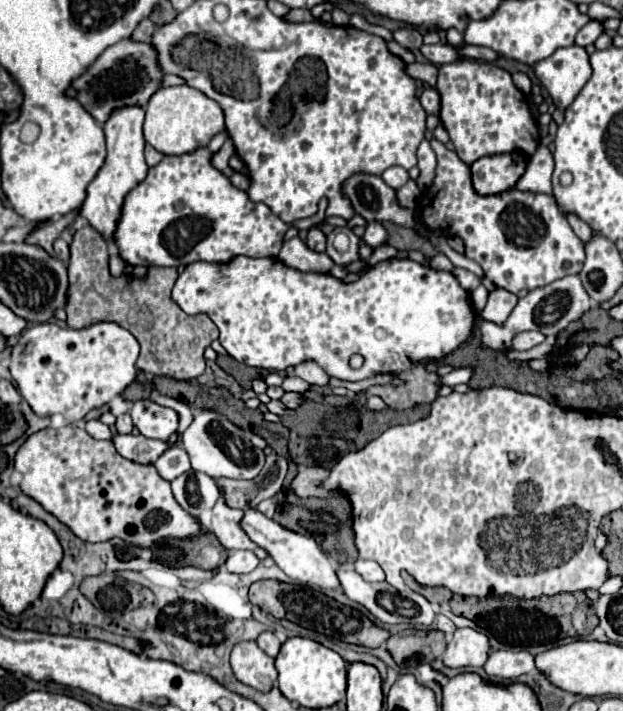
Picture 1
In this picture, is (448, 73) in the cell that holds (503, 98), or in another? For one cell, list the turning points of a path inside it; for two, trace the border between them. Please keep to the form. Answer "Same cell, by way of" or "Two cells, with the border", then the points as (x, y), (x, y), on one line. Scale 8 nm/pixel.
Same cell, by way of (505, 89), (480, 71)

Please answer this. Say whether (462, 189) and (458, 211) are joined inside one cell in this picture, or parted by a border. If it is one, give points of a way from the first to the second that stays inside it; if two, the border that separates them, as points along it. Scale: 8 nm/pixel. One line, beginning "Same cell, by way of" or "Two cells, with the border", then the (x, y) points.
Same cell, by way of (461, 212)

